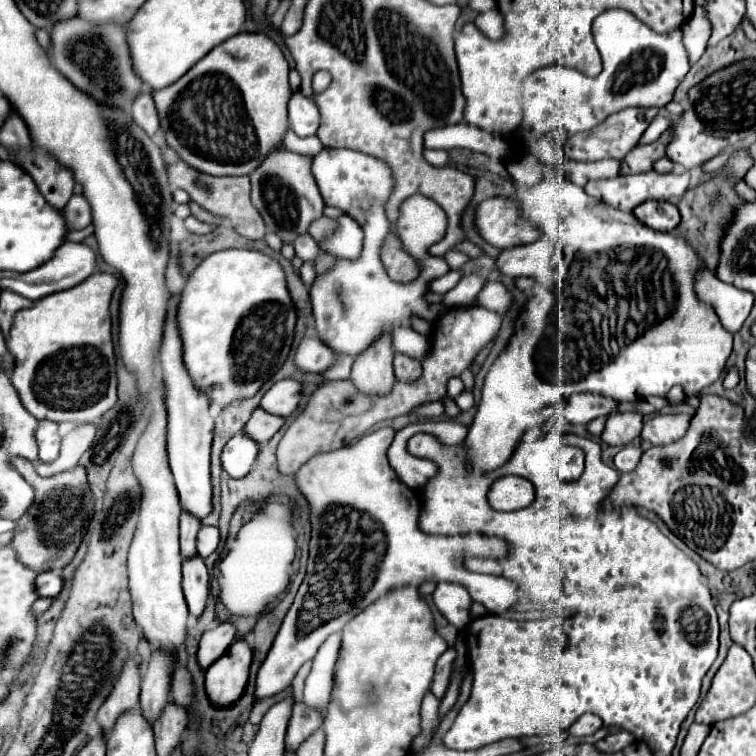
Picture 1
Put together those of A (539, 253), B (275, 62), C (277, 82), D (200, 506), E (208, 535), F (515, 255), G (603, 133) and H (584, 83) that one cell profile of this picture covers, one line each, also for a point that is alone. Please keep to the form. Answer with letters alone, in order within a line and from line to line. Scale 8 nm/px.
A F
B C
D
E
G
H

